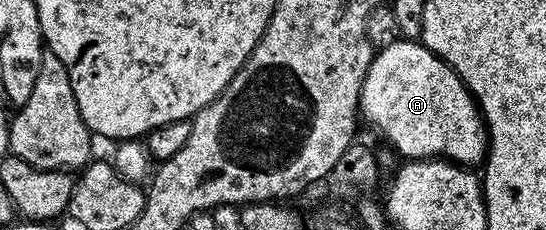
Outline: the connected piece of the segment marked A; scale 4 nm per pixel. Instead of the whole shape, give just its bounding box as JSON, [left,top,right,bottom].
[360,38,488,168]

